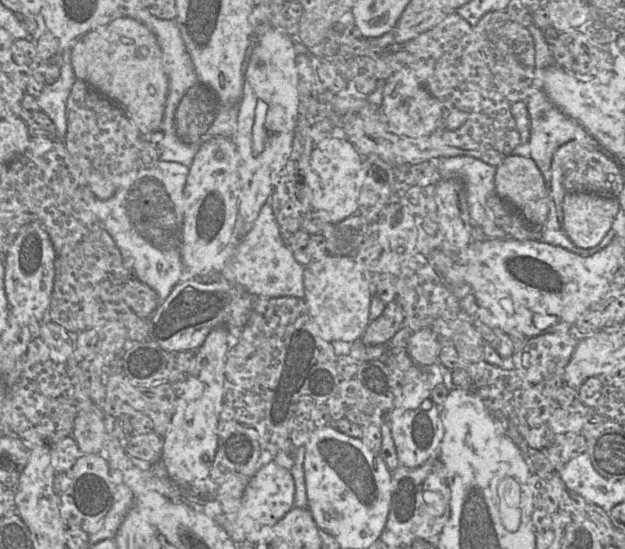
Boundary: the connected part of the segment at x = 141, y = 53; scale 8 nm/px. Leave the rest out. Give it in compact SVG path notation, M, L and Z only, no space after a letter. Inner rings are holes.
M123 16L86 33L72 45L71 62L77 80L86 82L119 105L142 136L149 136L152 132L161 129L169 80L158 40L143 23L132 17Z

